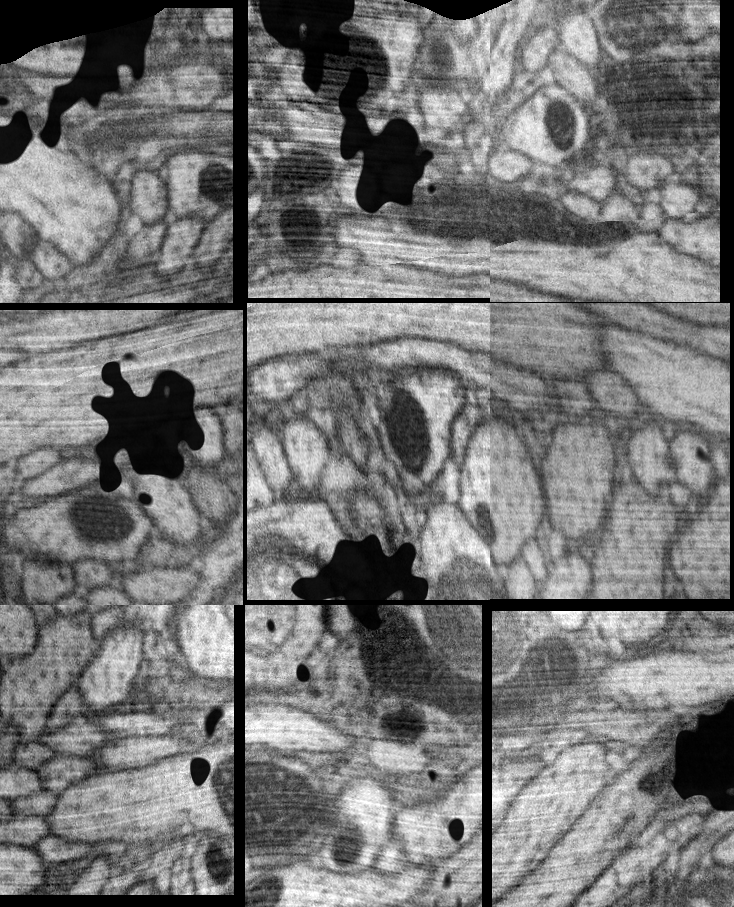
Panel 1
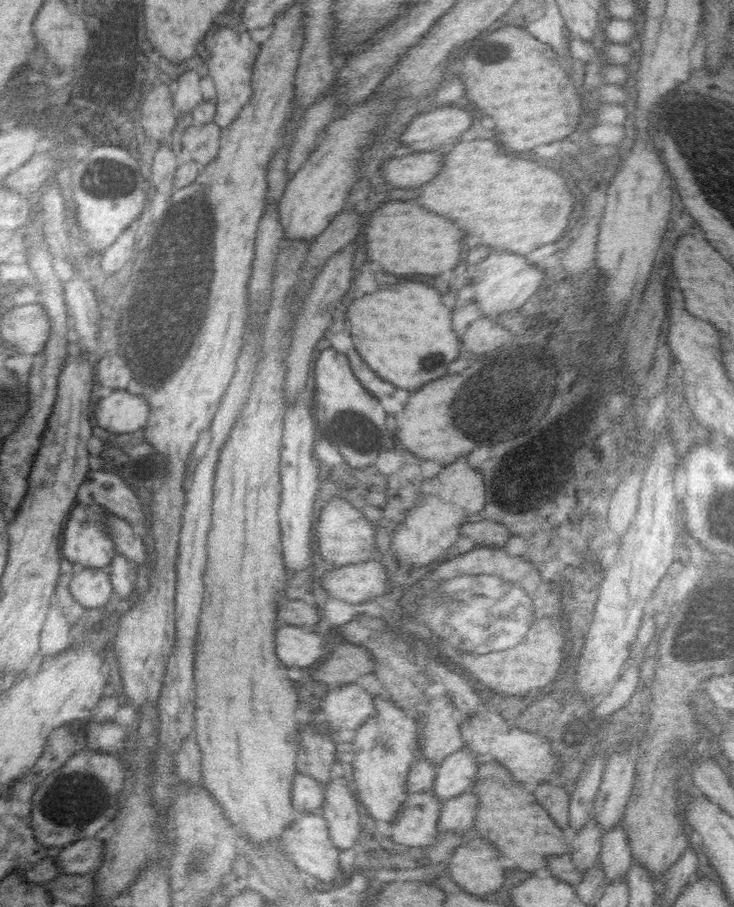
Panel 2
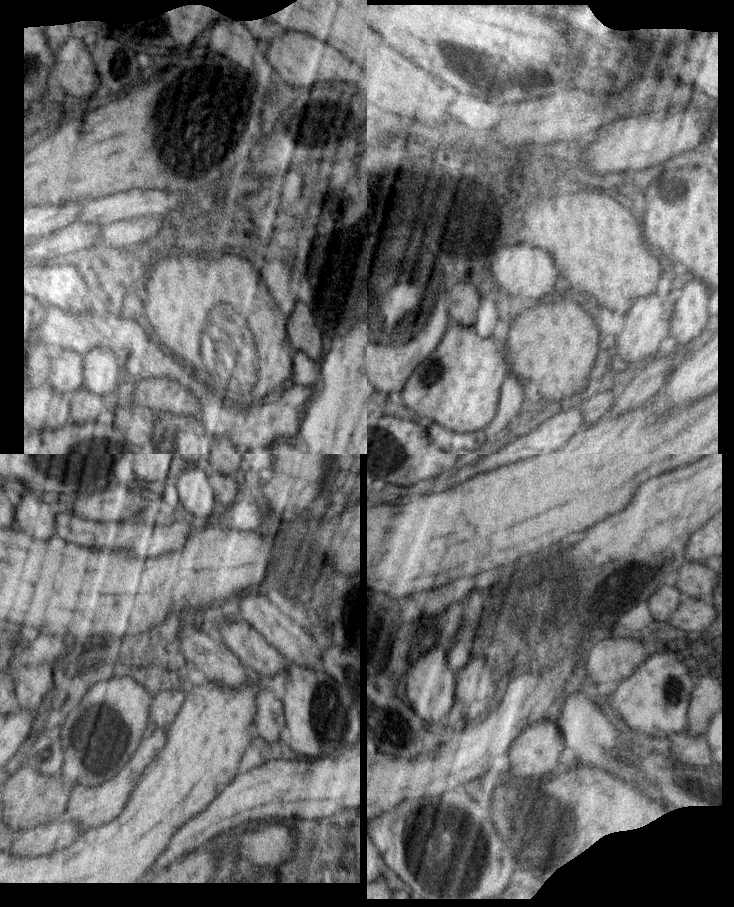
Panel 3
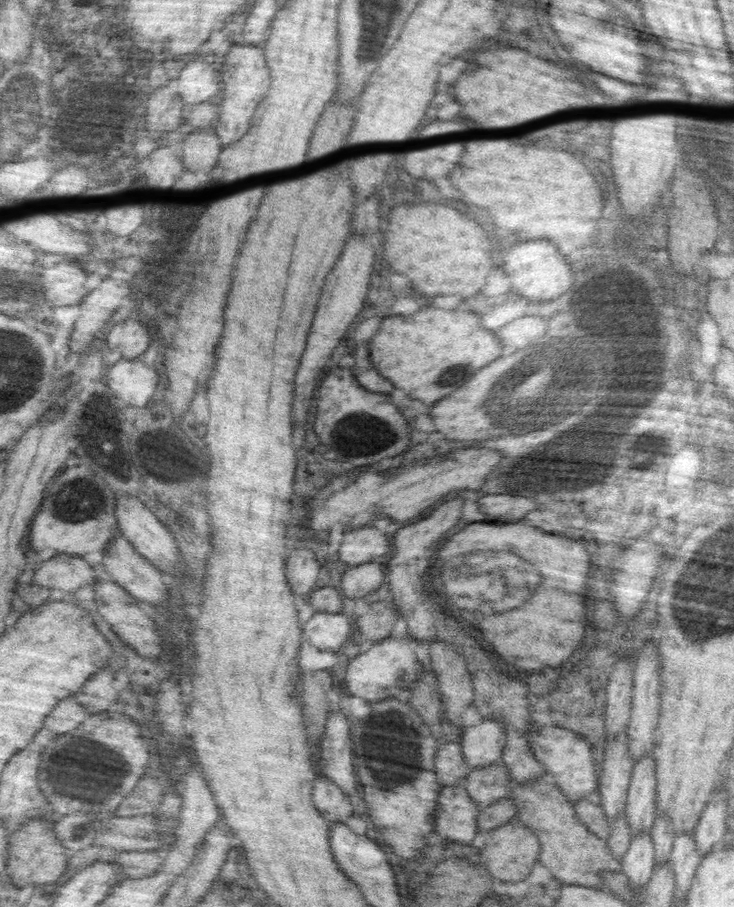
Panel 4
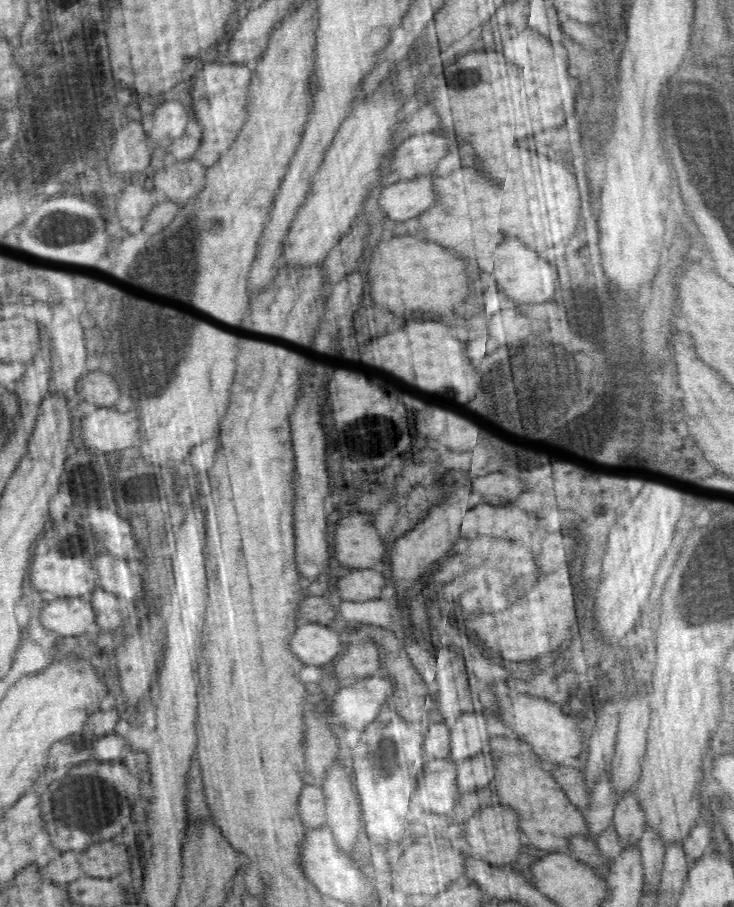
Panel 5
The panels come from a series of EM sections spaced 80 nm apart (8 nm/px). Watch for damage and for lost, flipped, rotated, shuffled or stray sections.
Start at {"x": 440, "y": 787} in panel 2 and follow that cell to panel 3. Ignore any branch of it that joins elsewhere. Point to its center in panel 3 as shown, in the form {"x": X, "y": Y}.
{"x": 99, "y": 371}

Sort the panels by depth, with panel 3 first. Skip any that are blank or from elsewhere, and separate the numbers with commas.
3, 4, 1, 5, 2

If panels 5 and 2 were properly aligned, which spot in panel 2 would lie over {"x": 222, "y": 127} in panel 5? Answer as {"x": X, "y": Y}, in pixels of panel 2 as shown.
{"x": 232, "y": 93}

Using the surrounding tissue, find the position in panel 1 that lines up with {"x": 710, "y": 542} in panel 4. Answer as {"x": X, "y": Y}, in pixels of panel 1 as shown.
{"x": 308, "y": 782}

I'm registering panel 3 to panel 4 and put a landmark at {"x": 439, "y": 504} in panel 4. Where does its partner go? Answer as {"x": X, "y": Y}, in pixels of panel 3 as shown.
{"x": 320, "y": 398}

